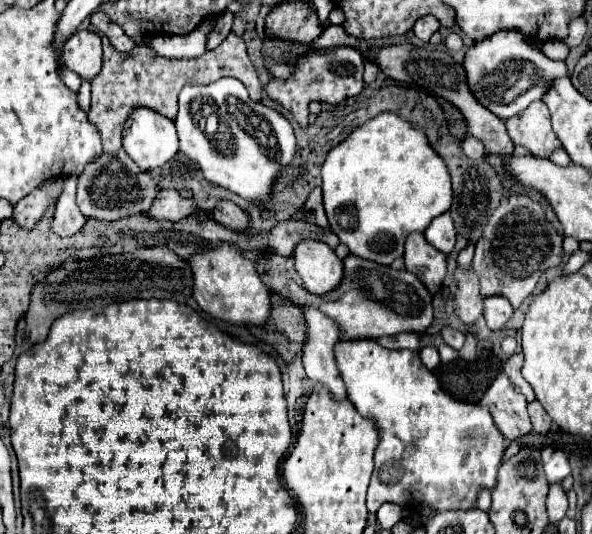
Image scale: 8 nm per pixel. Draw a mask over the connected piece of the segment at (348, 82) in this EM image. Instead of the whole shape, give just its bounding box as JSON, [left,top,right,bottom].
[265,43,363,127]

